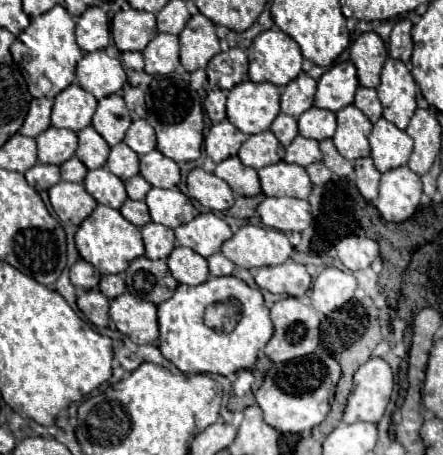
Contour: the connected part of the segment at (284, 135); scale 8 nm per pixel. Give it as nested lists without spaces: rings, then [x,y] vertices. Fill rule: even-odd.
[[[279,113],[271,125],[271,131],[275,133],[275,137],[279,137],[279,141],[287,147],[295,137],[297,137],[297,119],[285,113]]]

